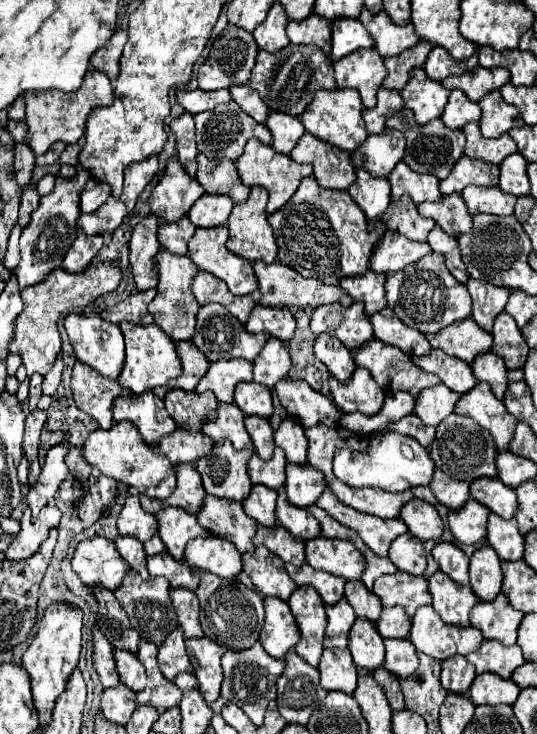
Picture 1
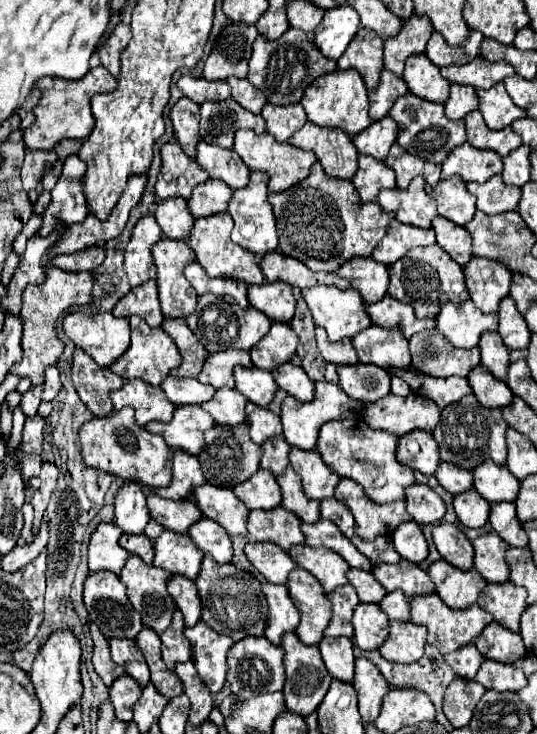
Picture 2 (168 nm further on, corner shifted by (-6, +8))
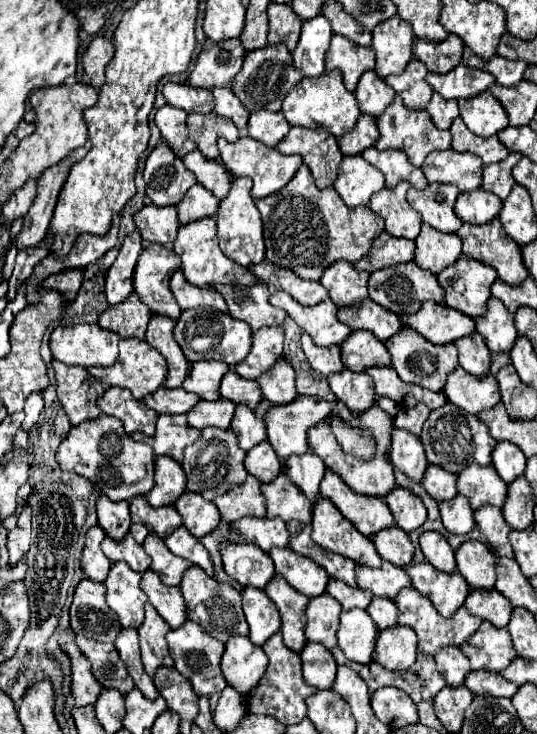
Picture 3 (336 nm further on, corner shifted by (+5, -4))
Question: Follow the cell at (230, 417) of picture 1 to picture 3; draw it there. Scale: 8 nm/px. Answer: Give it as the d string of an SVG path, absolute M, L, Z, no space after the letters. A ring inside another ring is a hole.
M216 400L216 402L198 402L188 414L188 424L202 430L202 428L208 428L208 426L214 426L214 428L230 428L230 422L232 422L232 416L234 416L234 404L230 400Z

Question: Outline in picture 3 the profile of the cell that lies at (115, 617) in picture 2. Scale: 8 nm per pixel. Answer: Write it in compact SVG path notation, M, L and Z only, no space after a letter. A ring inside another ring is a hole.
M84 578L70 606L70 626L76 634L96 642L114 642L122 630L118 616L106 604L104 584Z

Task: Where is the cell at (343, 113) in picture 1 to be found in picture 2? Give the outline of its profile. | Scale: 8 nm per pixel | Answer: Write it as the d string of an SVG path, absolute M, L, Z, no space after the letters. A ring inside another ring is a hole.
M353 68L335 70L333 74L323 74L323 78L319 76L303 92L301 106L305 108L309 122L313 122L317 126L325 126L325 128L339 128L339 130L347 132L349 136L359 134L361 130L365 130L371 124L371 118L367 114L369 112L367 88L363 84L363 78L359 76L359 72L355 72Z

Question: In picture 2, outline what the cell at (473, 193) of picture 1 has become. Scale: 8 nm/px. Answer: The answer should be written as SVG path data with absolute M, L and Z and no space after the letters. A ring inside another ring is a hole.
M499 174L491 176L491 180L483 184L469 182L467 190L477 198L477 210L485 214L501 214L501 212L517 210L521 198L521 188L507 186Z

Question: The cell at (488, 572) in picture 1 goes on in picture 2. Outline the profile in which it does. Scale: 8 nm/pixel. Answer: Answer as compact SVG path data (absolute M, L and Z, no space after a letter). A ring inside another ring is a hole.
M483 534L473 540L475 548L475 570L491 584L501 584L509 578L509 568L505 564L507 544L495 534Z

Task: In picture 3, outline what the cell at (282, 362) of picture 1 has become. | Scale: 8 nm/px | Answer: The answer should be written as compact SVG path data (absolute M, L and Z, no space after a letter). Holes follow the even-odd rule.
M262 328L256 330L252 336L252 352L234 366L234 372L240 374L242 378L256 380L262 372L270 370L280 358L282 358L282 340L284 340L284 330L278 328Z

